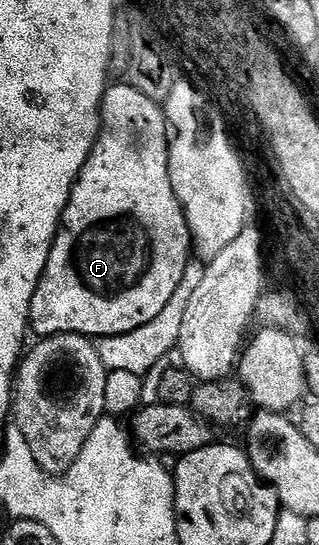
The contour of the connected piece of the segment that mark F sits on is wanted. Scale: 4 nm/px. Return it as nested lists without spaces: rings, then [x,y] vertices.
[[[127,82],[115,84],[113,83],[105,91],[104,101],[100,104],[100,136],[96,140],[95,146],[92,147],[92,152],[88,155],[88,161],[84,163],[79,178],[72,186],[68,204],[64,207],[62,230],[56,234],[56,241],[52,243],[50,250],[50,258],[46,262],[42,278],[34,290],[34,298],[30,302],[28,323],[31,331],[37,332],[37,337],[40,338],[58,334],[78,334],[89,338],[121,336],[127,332],[138,330],[138,326],[146,326],[146,322],[154,322],[154,318],[158,318],[158,314],[162,314],[162,310],[166,310],[166,302],[170,302],[170,298],[174,298],[174,290],[178,290],[178,286],[186,274],[186,266],[194,252],[192,235],[188,229],[184,211],[174,194],[174,186],[170,182],[170,170],[168,169],[170,133],[168,122],[164,119],[164,109],[157,101],[146,98],[146,94],[142,94],[131,84]]]

